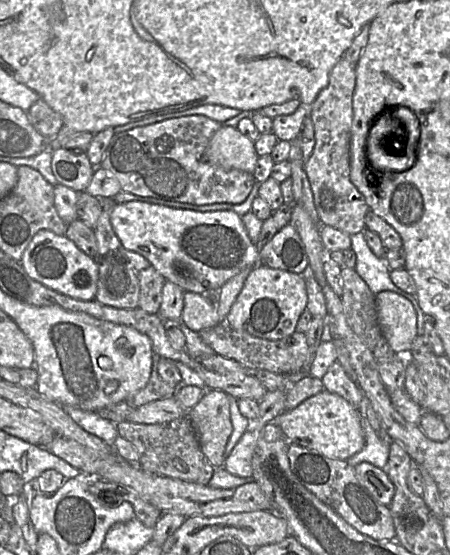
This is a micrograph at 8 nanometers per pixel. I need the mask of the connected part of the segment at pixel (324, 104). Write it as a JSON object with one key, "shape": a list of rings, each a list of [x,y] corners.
{"shape":[[[342,56],[332,68],[327,86],[318,93],[310,106],[310,117],[314,125],[315,146],[310,157],[305,160],[305,171],[312,189],[320,226],[331,226],[348,235],[357,234],[366,229],[365,217],[370,210],[365,198],[350,179],[350,141],[355,85],[356,63]]]}

